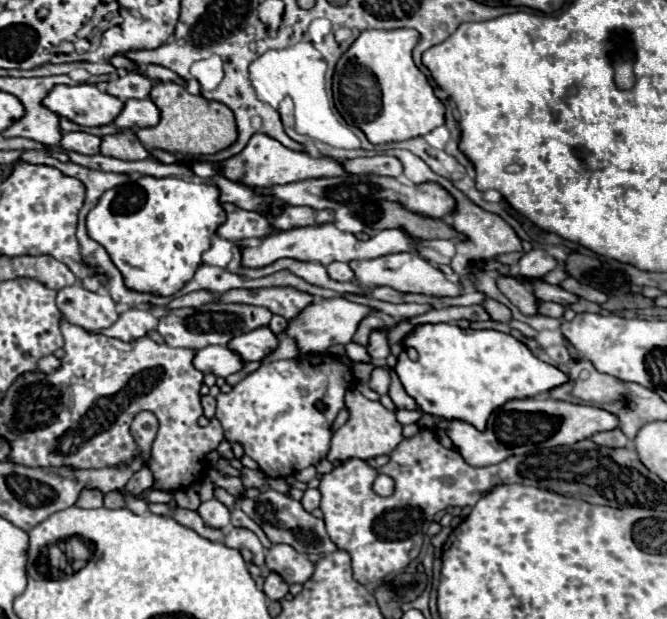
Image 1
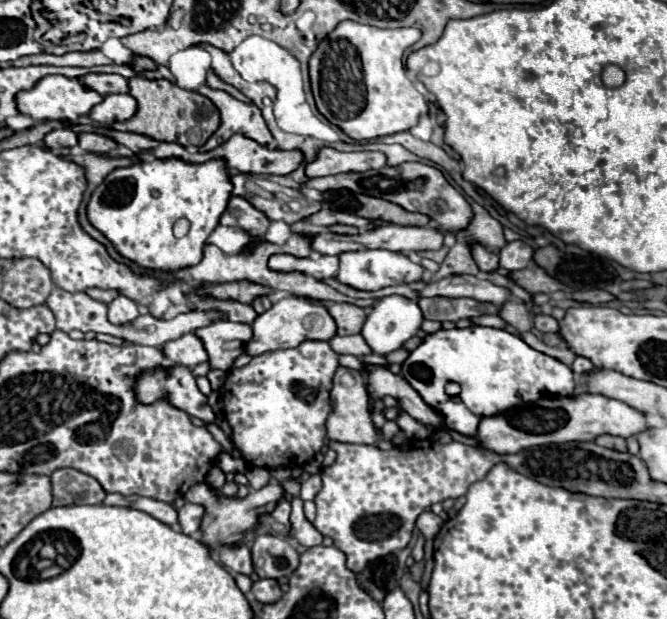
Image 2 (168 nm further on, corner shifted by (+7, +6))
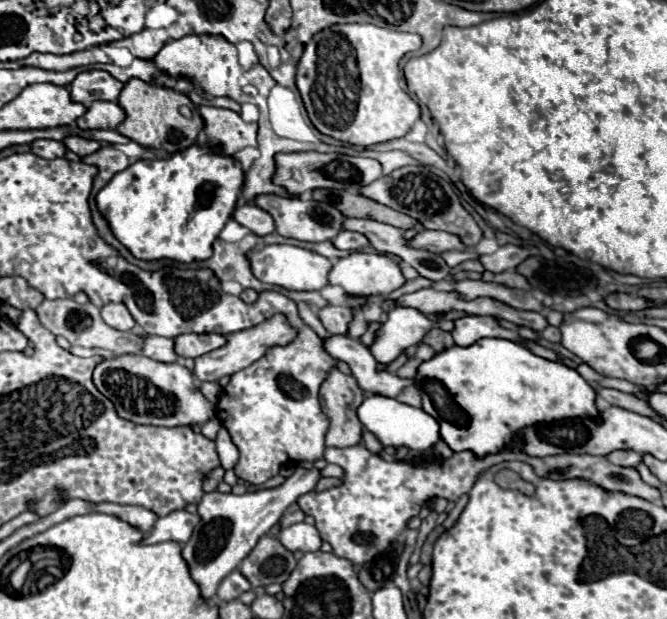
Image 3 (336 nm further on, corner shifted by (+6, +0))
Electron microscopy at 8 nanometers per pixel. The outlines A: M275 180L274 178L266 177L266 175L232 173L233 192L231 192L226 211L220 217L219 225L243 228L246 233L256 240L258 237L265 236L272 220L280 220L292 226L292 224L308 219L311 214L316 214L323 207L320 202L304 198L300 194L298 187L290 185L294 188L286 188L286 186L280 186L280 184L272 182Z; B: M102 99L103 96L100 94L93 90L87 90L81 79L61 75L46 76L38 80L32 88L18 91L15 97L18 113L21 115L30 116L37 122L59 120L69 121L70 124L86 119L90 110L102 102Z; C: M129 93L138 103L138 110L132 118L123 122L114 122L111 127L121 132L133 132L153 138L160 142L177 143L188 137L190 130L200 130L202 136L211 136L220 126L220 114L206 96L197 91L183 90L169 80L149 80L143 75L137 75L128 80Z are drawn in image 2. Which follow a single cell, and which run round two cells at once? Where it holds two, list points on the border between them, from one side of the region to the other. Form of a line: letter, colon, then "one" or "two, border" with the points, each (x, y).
A: two, border (231, 195), (239, 195), (247, 199), (271, 220)
B: one
C: one

